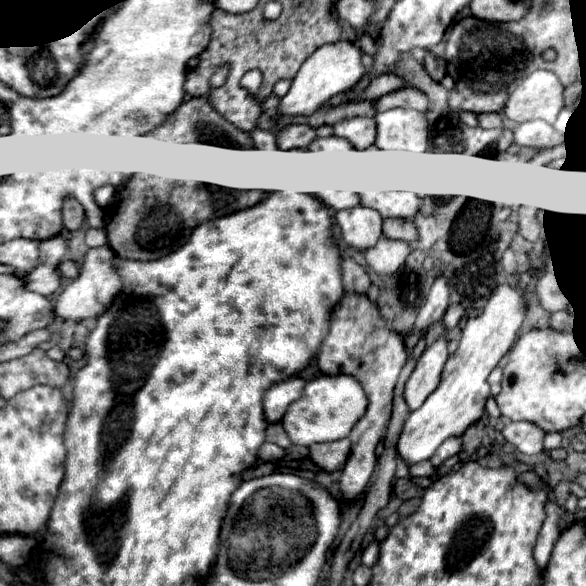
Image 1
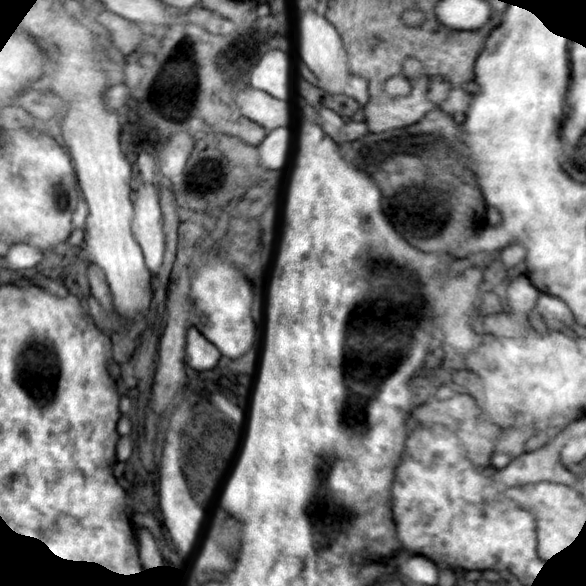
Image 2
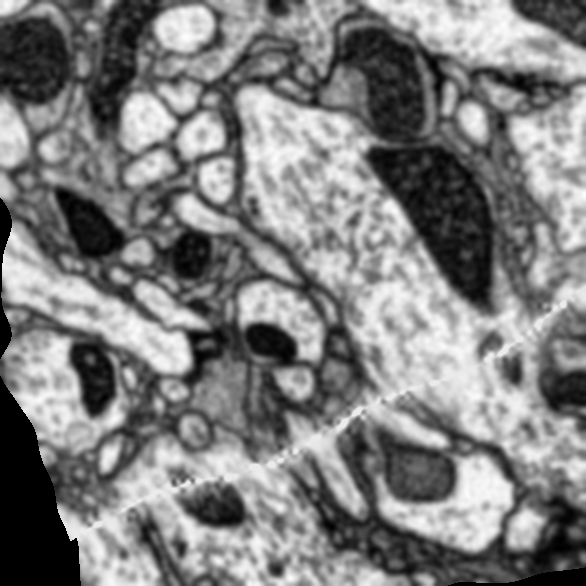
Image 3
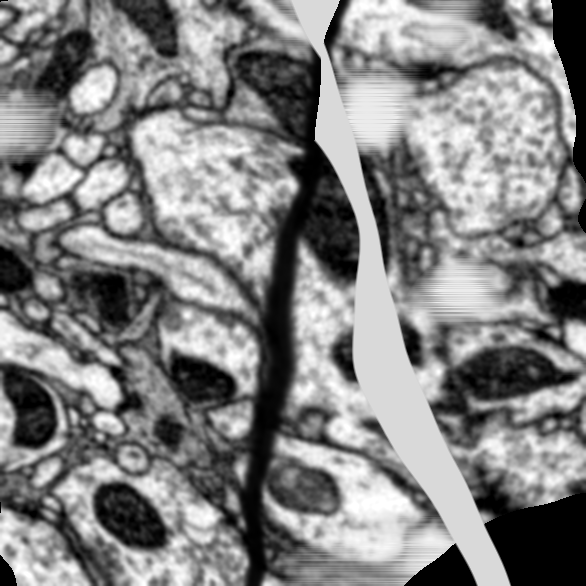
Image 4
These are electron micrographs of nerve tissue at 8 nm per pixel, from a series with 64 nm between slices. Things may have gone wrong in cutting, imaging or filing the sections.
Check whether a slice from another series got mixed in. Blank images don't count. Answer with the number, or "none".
none

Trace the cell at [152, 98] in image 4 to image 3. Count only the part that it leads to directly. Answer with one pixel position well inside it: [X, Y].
[267, 66]

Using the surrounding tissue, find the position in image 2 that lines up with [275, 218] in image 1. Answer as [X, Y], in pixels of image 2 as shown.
[313, 162]

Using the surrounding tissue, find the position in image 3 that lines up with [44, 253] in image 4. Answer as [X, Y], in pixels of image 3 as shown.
[135, 216]

